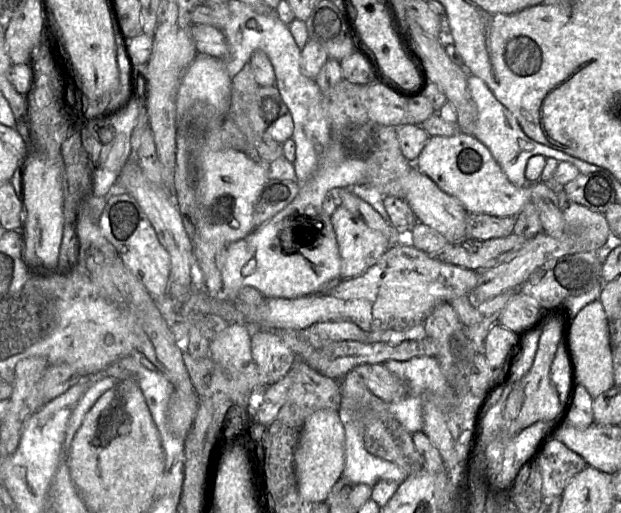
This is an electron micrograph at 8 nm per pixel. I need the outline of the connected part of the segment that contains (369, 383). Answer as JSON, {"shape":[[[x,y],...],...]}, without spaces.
{"shape":[[[360,364],[353,368],[365,386],[386,403],[397,402],[408,396],[409,386],[381,364]]]}

